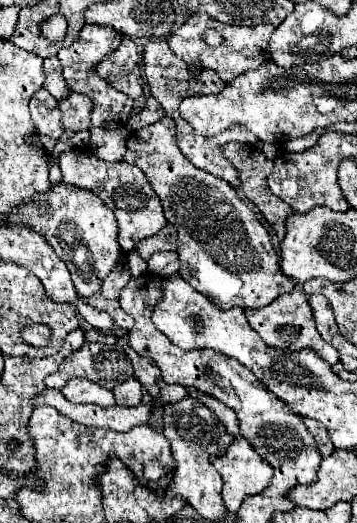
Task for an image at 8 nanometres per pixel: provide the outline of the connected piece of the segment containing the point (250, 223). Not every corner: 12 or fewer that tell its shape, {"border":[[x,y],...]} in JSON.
{"border":[[174,119],[130,133],[178,229],[180,277],[220,309],[290,293],[236,189],[182,155]]}

